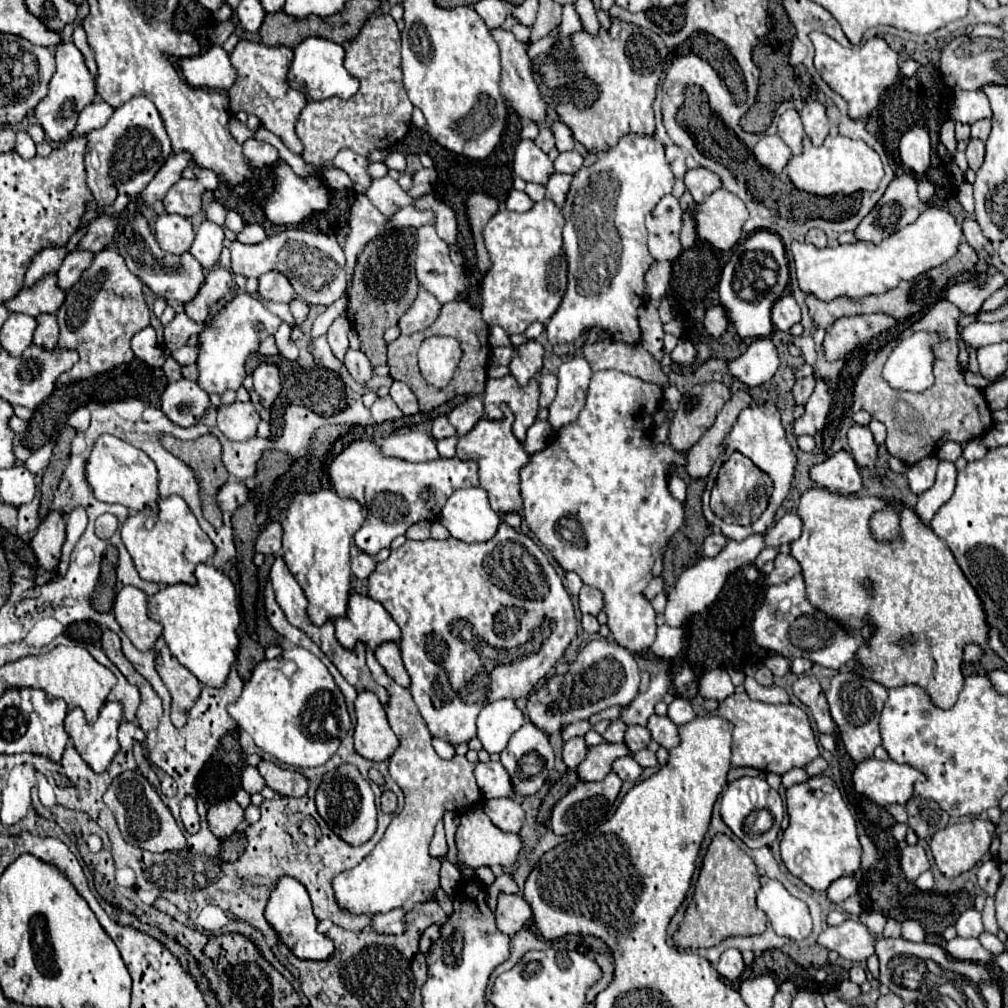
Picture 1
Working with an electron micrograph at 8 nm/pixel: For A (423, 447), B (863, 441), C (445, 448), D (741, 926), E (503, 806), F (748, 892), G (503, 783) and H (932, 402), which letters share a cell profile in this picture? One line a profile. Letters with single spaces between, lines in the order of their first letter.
A
B
C
D F
E
G
H

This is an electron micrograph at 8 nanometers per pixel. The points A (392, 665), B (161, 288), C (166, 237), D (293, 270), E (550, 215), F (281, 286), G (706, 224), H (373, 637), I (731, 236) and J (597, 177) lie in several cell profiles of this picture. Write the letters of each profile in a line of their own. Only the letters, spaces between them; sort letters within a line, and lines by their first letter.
A
B
C
D
E
F
G I
H
J

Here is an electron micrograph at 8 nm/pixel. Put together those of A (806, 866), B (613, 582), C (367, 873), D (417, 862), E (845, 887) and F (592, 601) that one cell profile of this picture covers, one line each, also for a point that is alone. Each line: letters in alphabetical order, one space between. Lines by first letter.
A
B
C D
E
F

